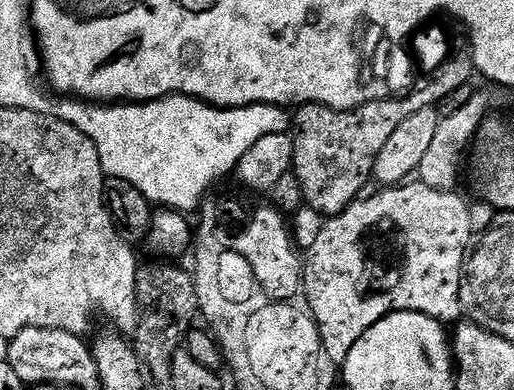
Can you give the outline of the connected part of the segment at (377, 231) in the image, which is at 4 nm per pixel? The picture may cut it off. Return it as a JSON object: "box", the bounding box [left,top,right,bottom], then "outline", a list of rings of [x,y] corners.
{"box":[303,181,475,365],"outline":[[[409,181],[378,192],[370,199],[358,198],[346,211],[326,218],[319,241],[315,241],[303,263],[309,310],[317,323],[327,357],[335,365],[344,365],[355,341],[359,341],[371,325],[394,311],[418,311],[446,325],[460,320],[463,315],[461,273],[475,239],[469,203],[453,191],[436,191],[420,181]]]}

